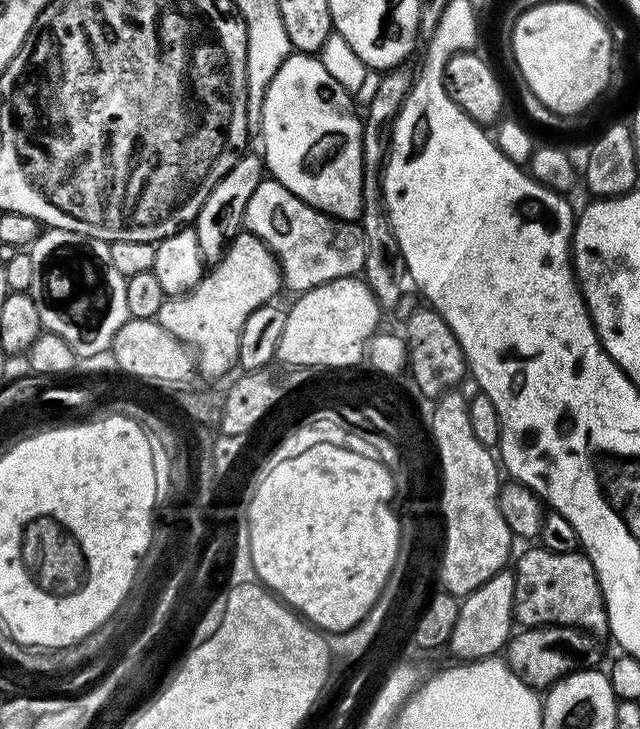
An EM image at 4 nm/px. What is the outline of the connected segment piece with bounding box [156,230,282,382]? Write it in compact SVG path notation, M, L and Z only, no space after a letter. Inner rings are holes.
M247 230L237 232L223 253L221 264L211 269L190 293L166 298L156 315L156 320L169 334L193 350L196 370L207 381L225 379L222 377L237 367L242 326L258 306L269 303L276 298L276 292L281 291L280 266L267 246L256 248L259 241Z

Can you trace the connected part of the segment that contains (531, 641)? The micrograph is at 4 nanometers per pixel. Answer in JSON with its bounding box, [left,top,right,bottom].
[506,624,601,690]

